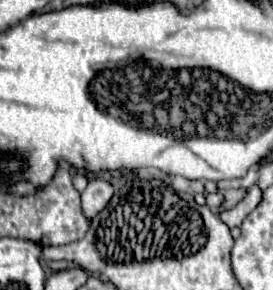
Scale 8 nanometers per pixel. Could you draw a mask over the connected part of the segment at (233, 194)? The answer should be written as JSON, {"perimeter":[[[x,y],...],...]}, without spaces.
{"perimeter":[[[228,189],[226,193],[224,193],[224,201],[218,205],[218,209],[216,209],[216,213],[220,213],[220,211],[226,211],[226,209],[232,209],[238,201],[242,201],[246,197],[246,189]]]}

